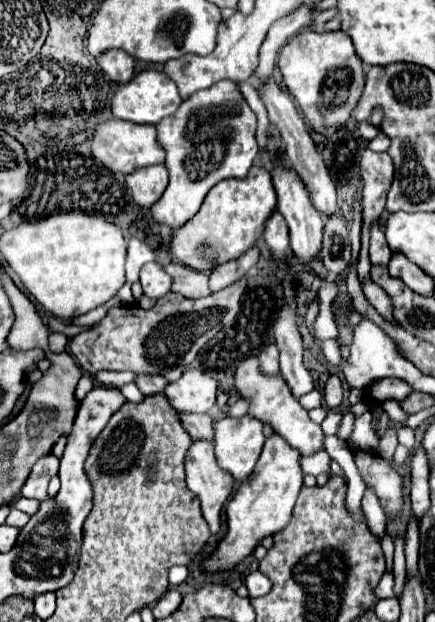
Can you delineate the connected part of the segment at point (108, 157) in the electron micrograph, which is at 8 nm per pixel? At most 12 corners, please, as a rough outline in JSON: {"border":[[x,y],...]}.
{"border":[[102,122],[90,150],[114,174],[162,164],[154,126]]}

